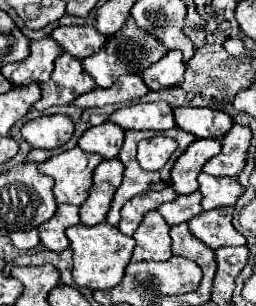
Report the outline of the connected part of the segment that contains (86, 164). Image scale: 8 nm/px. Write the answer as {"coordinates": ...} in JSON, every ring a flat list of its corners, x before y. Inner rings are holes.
{"coordinates":[[76,146,38,164,38,170,54,178,54,198,58,204,80,206,90,194,92,172,100,162,98,154,88,154]]}

